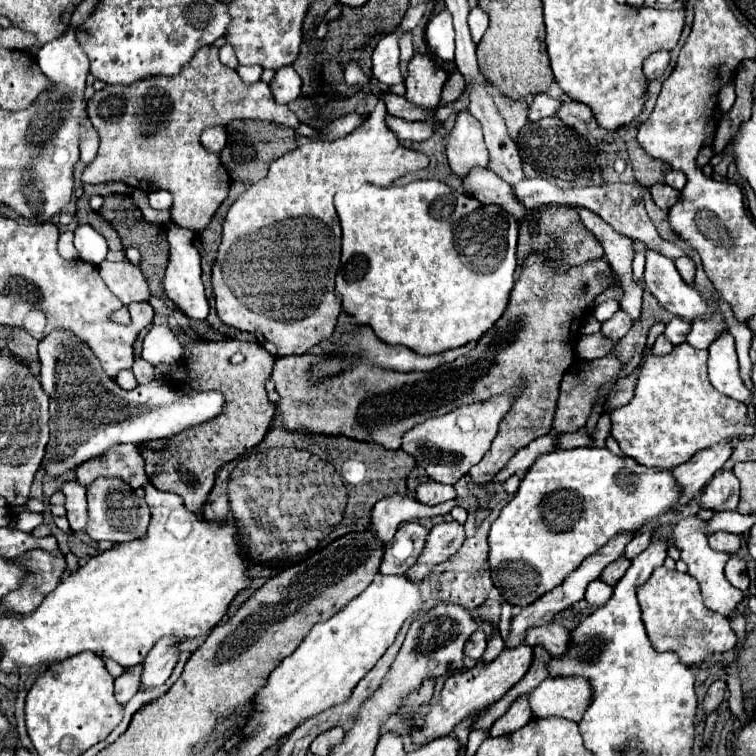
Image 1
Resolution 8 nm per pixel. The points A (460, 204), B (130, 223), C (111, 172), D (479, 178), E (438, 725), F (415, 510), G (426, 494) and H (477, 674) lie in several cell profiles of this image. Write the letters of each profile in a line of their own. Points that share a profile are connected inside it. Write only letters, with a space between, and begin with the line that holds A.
A
B
C
D
E H
F
G

